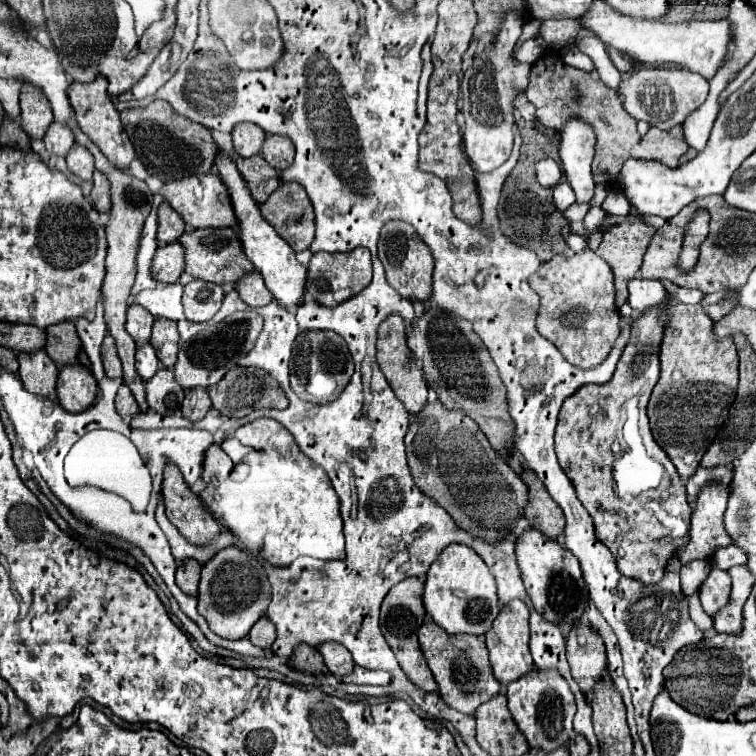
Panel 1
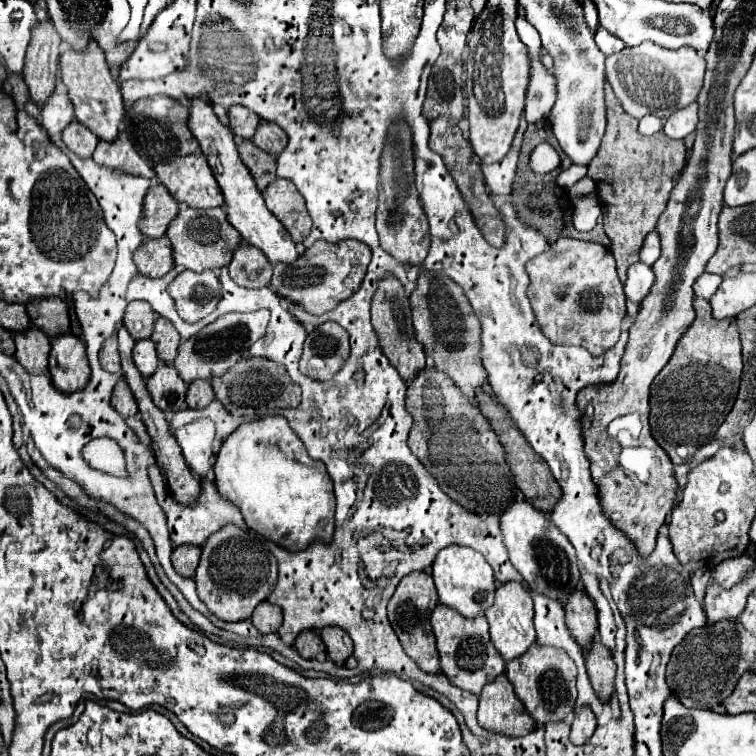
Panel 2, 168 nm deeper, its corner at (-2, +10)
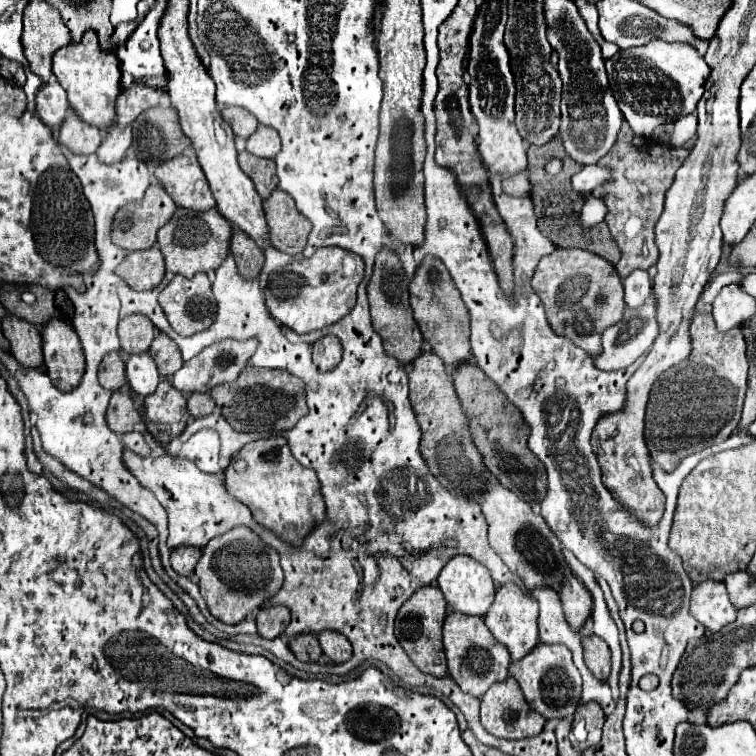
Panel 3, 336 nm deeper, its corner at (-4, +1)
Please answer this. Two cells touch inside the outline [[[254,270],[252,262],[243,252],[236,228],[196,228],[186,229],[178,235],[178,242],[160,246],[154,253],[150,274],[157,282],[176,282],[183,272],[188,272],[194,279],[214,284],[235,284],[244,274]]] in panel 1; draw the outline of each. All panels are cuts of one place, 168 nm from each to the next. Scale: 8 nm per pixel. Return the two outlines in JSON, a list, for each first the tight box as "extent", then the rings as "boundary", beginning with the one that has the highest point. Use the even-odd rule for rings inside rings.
[{"extent":[178,228,254,284],"boundary":[[[196,228],[186,229],[178,235],[178,243],[184,249],[185,272],[194,279],[214,284],[235,284],[244,274],[254,270],[252,262],[243,252],[236,228]]]},{"extent":[150,242,185,282],"boundary":[[[178,242],[160,246],[154,253],[150,274],[157,282],[176,282],[185,272],[184,249]]]}]

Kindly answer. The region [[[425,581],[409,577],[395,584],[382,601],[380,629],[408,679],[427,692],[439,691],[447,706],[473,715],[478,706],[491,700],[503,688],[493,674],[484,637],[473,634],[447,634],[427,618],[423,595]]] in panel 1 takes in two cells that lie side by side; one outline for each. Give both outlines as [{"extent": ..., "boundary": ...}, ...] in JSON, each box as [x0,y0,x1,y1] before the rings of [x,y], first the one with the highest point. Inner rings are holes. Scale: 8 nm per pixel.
[{"extent":[380,577,437,692],"boundary":[[[409,577],[395,584],[382,601],[380,611],[380,629],[390,645],[390,649],[396,655],[397,662],[408,679],[415,685],[427,692],[437,691],[437,682],[426,662],[426,657],[420,649],[418,630],[427,618],[423,595],[425,581],[421,577]]]},{"extent":[418,618,503,715],"boundary":[[[426,618],[418,630],[420,649],[437,682],[437,691],[447,706],[473,715],[478,706],[491,700],[503,688],[493,674],[484,637],[473,634],[447,634],[432,619]]]}]

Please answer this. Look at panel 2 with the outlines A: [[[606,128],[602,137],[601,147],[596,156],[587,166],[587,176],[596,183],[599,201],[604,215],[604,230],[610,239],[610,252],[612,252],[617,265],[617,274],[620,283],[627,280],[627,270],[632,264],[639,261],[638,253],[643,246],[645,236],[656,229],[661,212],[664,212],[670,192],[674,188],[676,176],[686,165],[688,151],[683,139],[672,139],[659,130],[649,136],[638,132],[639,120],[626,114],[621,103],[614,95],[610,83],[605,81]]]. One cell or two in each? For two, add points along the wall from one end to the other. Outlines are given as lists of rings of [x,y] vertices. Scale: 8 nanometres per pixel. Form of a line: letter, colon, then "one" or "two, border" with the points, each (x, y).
A: one

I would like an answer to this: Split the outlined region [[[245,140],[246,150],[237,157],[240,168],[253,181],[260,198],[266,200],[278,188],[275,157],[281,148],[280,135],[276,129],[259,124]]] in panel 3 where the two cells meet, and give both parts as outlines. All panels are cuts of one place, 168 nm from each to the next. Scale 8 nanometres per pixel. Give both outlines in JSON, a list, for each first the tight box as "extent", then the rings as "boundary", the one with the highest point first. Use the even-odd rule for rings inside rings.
[{"extent":[245,124,281,159],"boundary":[[[259,124],[254,133],[245,140],[245,151],[260,158],[273,159],[281,148],[281,138],[278,131],[263,124]]]},{"extent":[237,151,278,200],"boundary":[[[242,151],[237,159],[242,172],[253,181],[260,198],[266,200],[278,188],[275,158],[260,158],[248,151]]]}]

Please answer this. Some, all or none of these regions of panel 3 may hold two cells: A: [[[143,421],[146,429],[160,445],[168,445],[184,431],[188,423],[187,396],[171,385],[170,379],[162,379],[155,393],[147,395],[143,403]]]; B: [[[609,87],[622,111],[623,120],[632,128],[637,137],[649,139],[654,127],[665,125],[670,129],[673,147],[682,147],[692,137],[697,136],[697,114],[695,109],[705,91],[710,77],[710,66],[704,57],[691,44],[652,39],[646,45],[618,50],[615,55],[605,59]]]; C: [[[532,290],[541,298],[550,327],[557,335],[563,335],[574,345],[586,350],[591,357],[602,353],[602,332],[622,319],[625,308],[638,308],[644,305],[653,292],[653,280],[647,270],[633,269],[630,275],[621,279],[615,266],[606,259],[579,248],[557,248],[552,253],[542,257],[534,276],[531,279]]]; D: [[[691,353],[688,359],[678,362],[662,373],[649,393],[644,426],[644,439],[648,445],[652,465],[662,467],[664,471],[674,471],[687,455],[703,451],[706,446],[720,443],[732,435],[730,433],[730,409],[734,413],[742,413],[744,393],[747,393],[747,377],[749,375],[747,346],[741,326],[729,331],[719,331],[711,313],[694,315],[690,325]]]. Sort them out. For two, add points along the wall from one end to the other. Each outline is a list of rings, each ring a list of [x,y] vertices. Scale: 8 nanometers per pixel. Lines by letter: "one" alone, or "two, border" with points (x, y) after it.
A: one
B: two, border (694, 112), (692, 111), (689, 114), (680, 116), (668, 127)
C: two, border (623, 279), (621, 281), (622, 299), (626, 307)
D: one

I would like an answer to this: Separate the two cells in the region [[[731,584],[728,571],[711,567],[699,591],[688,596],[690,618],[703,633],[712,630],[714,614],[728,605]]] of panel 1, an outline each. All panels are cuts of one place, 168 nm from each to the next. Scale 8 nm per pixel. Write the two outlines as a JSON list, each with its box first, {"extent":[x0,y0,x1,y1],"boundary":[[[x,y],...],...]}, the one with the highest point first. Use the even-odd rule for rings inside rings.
[{"extent":[699,567,731,617],"boundary":[[[711,567],[707,578],[703,580],[699,589],[699,597],[706,614],[714,617],[718,610],[728,605],[731,593],[730,575],[721,568]]]},{"extent":[688,591,713,633],"boundary":[[[699,591],[694,592],[694,594],[689,595],[688,597],[690,618],[692,618],[692,621],[695,622],[696,627],[700,628],[703,633],[710,632],[713,627],[713,617],[706,614],[706,611],[703,610],[699,597]]]}]

